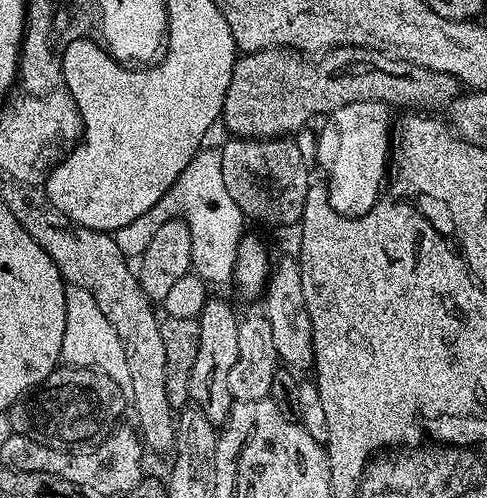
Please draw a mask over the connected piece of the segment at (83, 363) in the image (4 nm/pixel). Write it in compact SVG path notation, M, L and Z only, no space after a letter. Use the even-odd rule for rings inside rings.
M69 285L65 290L67 303L67 327L63 327L63 347L61 348L61 361L66 366L75 369L95 369L105 373L121 392L131 394L131 374L127 367L127 355L123 355L123 343L119 343L119 335L115 335L115 327L99 311L99 303L91 299L83 287Z

